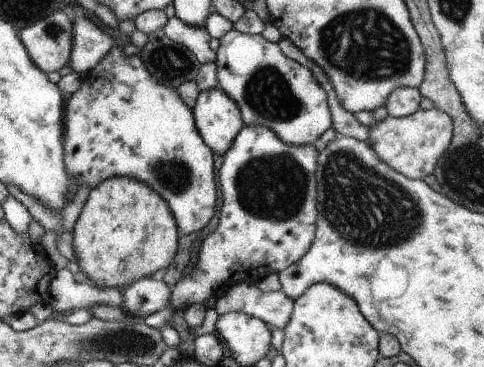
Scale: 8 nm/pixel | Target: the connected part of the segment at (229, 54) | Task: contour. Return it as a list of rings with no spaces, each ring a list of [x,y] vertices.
[[[236,29],[219,41],[215,52],[218,84],[239,105],[246,126],[260,124],[272,128],[292,146],[314,144],[332,126],[326,90],[312,70],[282,54],[278,43],[266,40],[261,34],[251,35]]]

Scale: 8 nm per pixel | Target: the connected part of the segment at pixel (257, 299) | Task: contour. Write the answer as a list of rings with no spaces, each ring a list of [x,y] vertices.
[[[236,284],[230,286],[228,290],[216,295],[216,304],[212,304],[218,316],[226,314],[226,312],[241,312],[256,316],[266,324],[274,326],[274,328],[285,328],[290,320],[293,311],[294,301],[288,298],[282,289],[278,291],[263,292],[258,288],[257,284]]]

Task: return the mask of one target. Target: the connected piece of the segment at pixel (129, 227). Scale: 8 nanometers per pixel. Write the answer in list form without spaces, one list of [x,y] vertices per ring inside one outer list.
[[[117,176],[90,191],[88,199],[73,228],[73,252],[80,273],[90,284],[98,288],[119,288],[132,286],[140,280],[156,278],[164,274],[166,266],[174,260],[178,248],[178,225],[167,200],[154,192],[150,184],[134,178]]]

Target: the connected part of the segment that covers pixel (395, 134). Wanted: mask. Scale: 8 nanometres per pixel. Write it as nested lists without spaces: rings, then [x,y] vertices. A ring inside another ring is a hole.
[[[436,107],[430,110],[418,109],[414,114],[404,118],[386,116],[382,122],[376,122],[371,127],[371,140],[376,154],[404,176],[414,180],[426,178],[438,166],[439,160],[447,152],[454,138],[454,121],[448,113]]]

